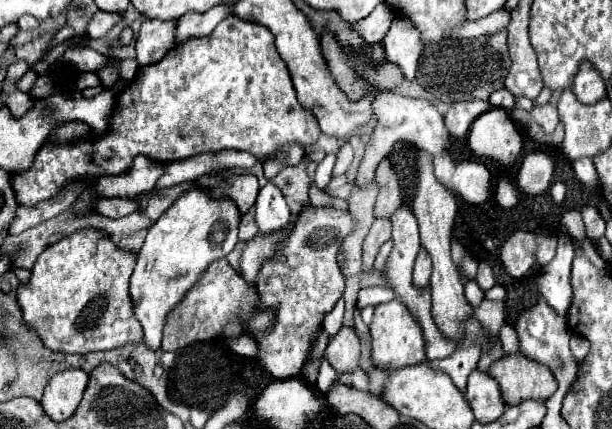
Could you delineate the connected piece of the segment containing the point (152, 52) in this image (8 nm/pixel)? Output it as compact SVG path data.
M147 19L137 35L137 63L139 67L153 65L165 57L175 45L177 21L153 21Z

